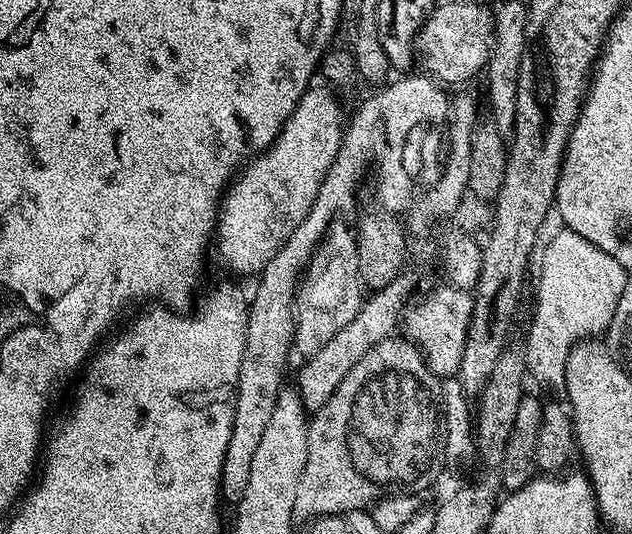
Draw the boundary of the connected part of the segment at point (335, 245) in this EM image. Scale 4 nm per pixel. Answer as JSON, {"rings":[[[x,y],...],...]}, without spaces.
{"rings":[[[334,220],[324,233],[324,239],[316,245],[316,251],[309,258],[299,282],[296,283],[296,300],[294,313],[296,315],[296,337],[294,350],[300,356],[311,356],[318,352],[350,320],[354,320],[363,305],[366,294],[362,289],[360,273],[358,272],[358,248],[353,227],[348,227],[344,220]]]}

